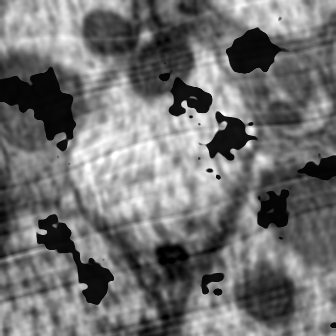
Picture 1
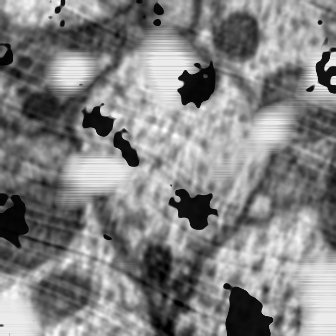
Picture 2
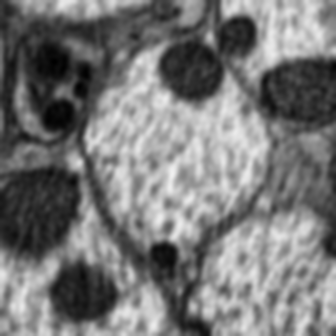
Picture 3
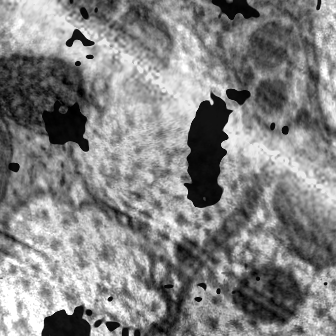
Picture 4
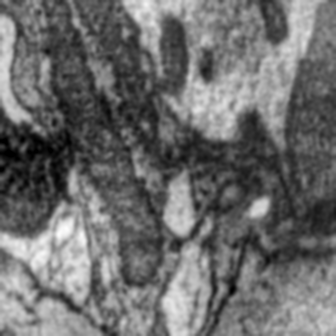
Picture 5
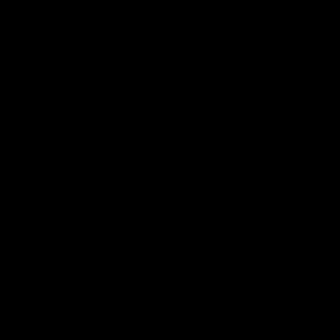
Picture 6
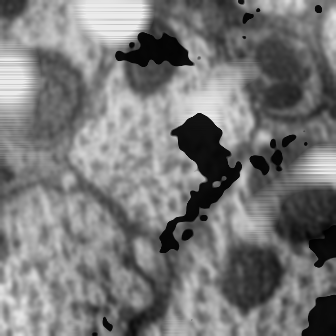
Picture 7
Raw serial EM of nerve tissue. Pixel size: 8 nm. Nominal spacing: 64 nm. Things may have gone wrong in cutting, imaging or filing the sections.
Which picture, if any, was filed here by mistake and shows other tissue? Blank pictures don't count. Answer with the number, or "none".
5

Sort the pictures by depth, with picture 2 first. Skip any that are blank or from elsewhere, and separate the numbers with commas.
2, 1, 3, 4, 7

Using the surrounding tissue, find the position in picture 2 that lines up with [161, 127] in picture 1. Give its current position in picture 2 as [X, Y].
[180, 130]

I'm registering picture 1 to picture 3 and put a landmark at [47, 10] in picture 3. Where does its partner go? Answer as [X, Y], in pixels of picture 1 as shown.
[287, 26]

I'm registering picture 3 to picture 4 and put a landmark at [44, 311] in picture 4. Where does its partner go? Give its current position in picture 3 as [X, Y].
[296, 308]

